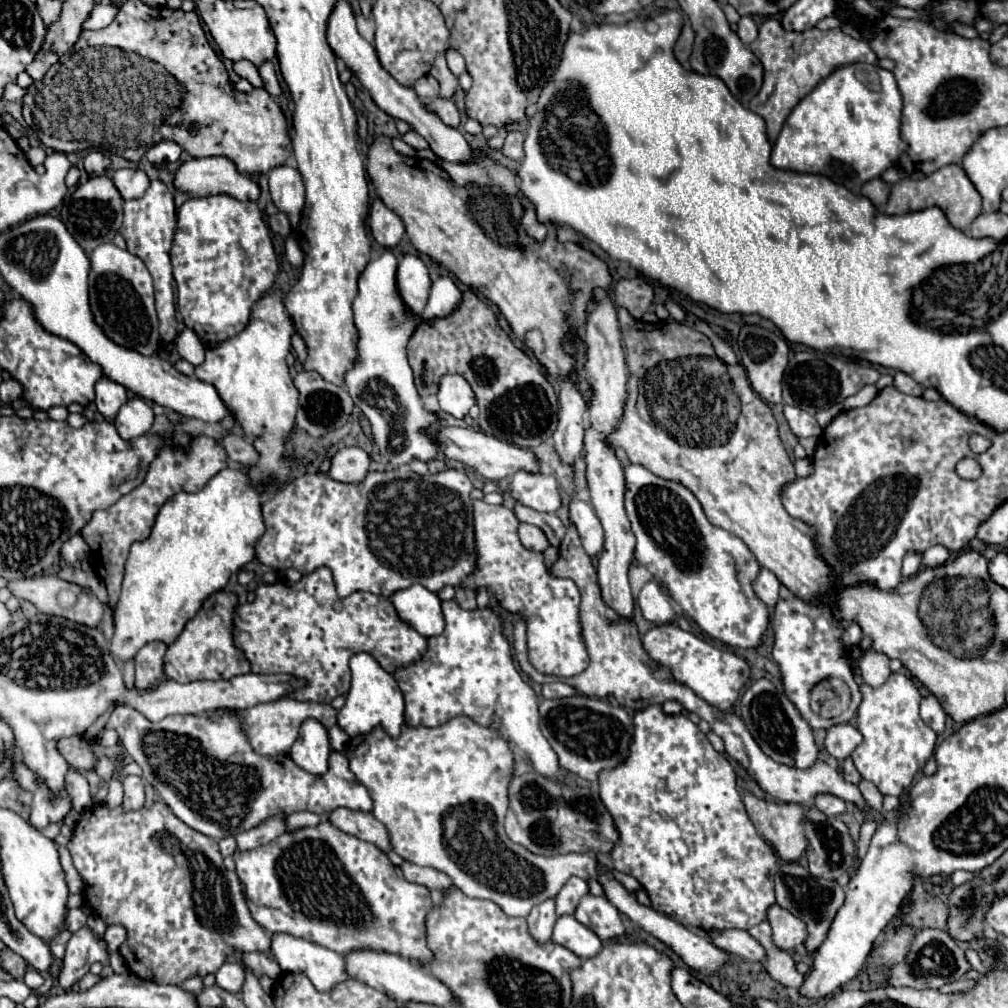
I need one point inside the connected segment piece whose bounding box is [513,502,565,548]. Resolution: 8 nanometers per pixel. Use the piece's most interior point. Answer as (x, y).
(549, 523)

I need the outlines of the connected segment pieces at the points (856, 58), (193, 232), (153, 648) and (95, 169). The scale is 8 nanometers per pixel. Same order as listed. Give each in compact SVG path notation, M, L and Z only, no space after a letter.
M775 18L765 20L759 26L759 38L749 44L751 52L761 60L765 68L765 78L763 78L763 88L759 94L749 102L751 110L759 114L765 124L767 124L767 138L771 144L775 144L781 126L793 106L807 96L819 80L829 76L835 68L845 66L845 64L857 64L857 62L867 62L875 64L877 56L871 50L869 42L865 40L855 40L841 32L839 28L833 30L819 30L811 28L805 32L787 32L781 28L781 24Z
M227 194L189 198L181 204L171 262L183 322L195 330L207 348L239 334L247 326L251 306L273 288L277 272L277 256L259 206Z
M149 642L135 654L135 664L141 668L141 688L147 690L159 680L163 680L163 656L165 656L167 644L163 642Z
M93 150L93 152L89 152L85 156L85 164L83 166L85 166L87 174L103 174L105 170L109 170L111 164L109 164L109 158L105 154Z

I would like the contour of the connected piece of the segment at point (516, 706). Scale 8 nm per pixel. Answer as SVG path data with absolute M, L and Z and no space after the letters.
M445 600L443 612L445 632L429 638L429 648L421 660L395 672L405 698L405 724L435 728L451 718L469 716L481 726L491 726L497 716L501 720L497 732L511 752L529 762L537 774L563 784L567 772L559 766L557 754L541 734L537 696L513 664L509 642L501 632L501 620L489 608L469 612L459 608L455 600Z

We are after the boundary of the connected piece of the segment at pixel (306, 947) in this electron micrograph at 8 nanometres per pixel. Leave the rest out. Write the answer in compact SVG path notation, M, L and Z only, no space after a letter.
M273 934L271 936L271 958L281 966L283 972L303 972L313 982L313 986L321 992L327 992L337 982L343 982L349 978L345 972L345 962L343 962L341 954L327 950L315 942L295 938L291 934Z

